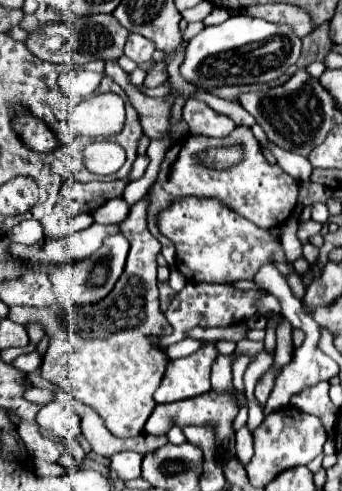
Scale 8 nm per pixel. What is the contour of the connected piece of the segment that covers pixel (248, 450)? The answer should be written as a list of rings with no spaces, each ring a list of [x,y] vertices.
[[[243,425],[237,431],[237,451],[235,451],[235,457],[239,459],[239,463],[243,467],[247,467],[249,459],[253,457],[253,435],[251,435],[251,431],[249,431],[247,425]]]

